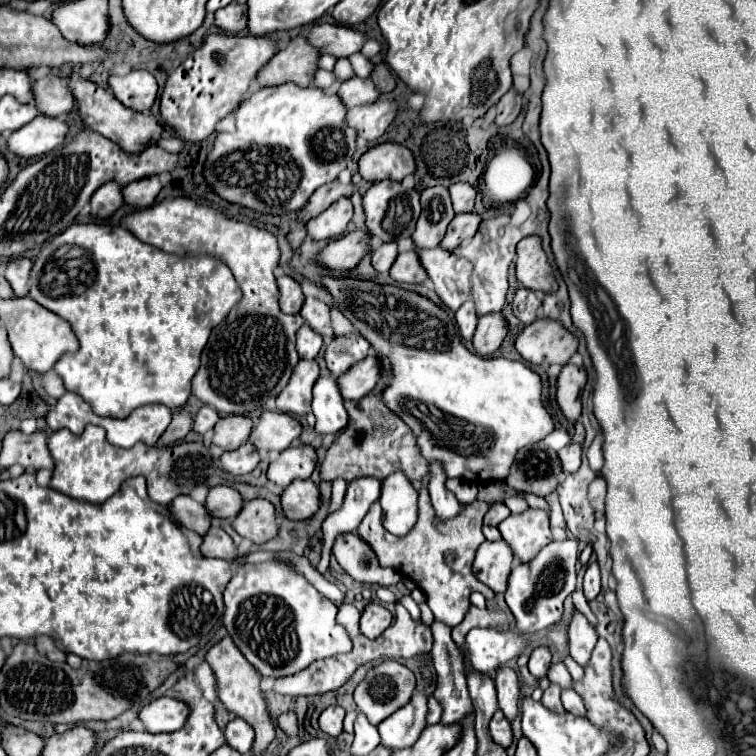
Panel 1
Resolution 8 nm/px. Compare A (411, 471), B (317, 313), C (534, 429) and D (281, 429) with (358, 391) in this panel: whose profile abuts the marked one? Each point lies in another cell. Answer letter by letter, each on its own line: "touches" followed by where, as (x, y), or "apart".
A: touches (358, 399)
B: apart
C: touches (380, 363)
D: apart

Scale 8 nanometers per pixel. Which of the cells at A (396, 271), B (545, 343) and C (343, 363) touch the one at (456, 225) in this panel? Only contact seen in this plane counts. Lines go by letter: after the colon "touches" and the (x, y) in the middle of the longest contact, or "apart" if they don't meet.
A: apart
B: apart
C: apart

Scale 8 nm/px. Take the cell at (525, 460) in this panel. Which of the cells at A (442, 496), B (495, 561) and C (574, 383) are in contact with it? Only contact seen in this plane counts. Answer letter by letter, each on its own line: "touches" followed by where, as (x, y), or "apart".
A: apart
B: apart
C: apart

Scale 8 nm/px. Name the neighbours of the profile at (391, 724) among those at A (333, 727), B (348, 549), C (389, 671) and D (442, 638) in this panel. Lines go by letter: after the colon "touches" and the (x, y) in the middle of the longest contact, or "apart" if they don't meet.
A: apart
B: apart
C: touches (399, 708)
D: touches (436, 684)

